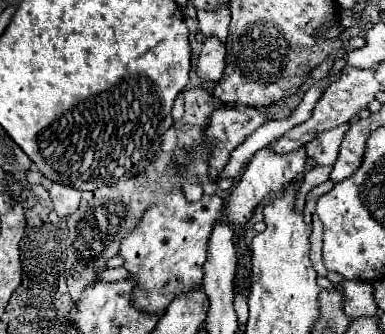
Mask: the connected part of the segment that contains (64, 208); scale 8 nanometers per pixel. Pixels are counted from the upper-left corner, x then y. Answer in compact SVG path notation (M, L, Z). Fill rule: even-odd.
M53 184L51 190L51 200L55 204L55 212L59 216L69 216L73 214L77 208L79 208L79 200L81 200L81 192L79 190L73 190L71 186L65 186L65 184Z

